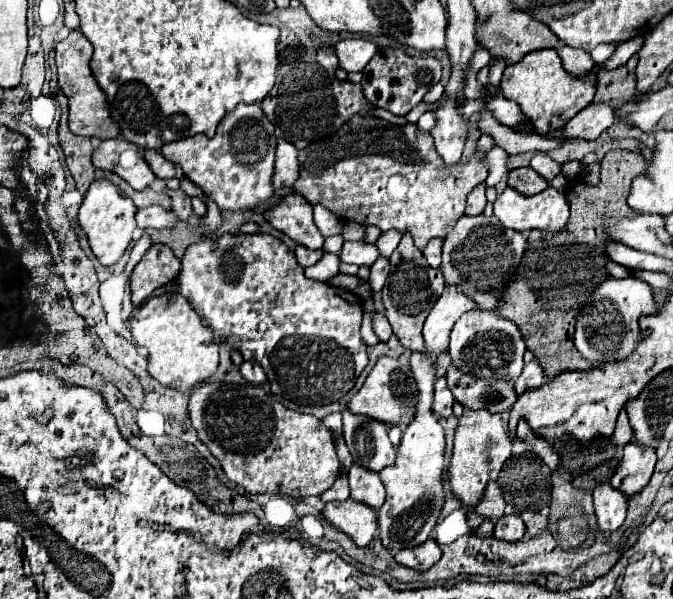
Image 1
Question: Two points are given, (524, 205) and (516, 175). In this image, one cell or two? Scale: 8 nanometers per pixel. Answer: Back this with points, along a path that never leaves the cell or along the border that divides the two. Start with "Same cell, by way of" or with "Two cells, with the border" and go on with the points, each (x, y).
Two cells, with the border (508, 187), (514, 188), (519, 194), (535, 196), (535, 194), (543, 192), (550, 185)

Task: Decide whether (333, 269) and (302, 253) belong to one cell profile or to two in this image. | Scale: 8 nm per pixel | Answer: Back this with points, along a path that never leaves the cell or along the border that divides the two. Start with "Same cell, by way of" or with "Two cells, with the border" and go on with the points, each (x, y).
Two cells, with the border (304, 269), (308, 268), (309, 266), (313, 266), (313, 264), (316, 264), (322, 258), (324, 252)

